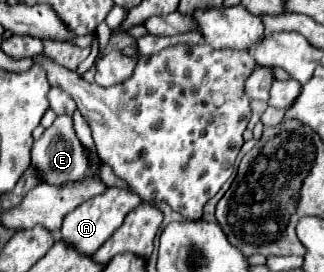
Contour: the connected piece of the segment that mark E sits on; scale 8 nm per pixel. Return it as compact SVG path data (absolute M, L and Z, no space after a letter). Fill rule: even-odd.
M57 116L57 122L43 132L43 136L33 144L31 150L31 164L41 170L41 176L49 184L63 184L63 182L75 182L87 174L87 160L81 148L79 138L73 130L71 116Z

